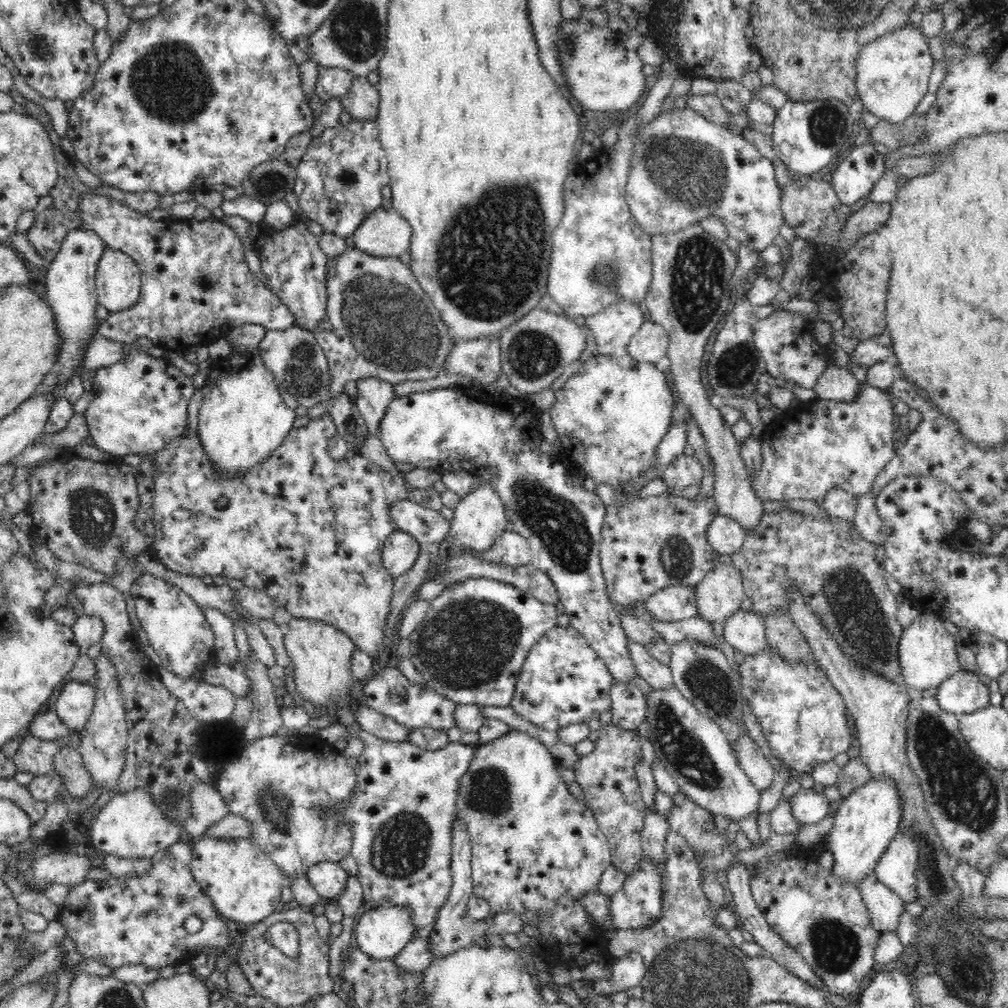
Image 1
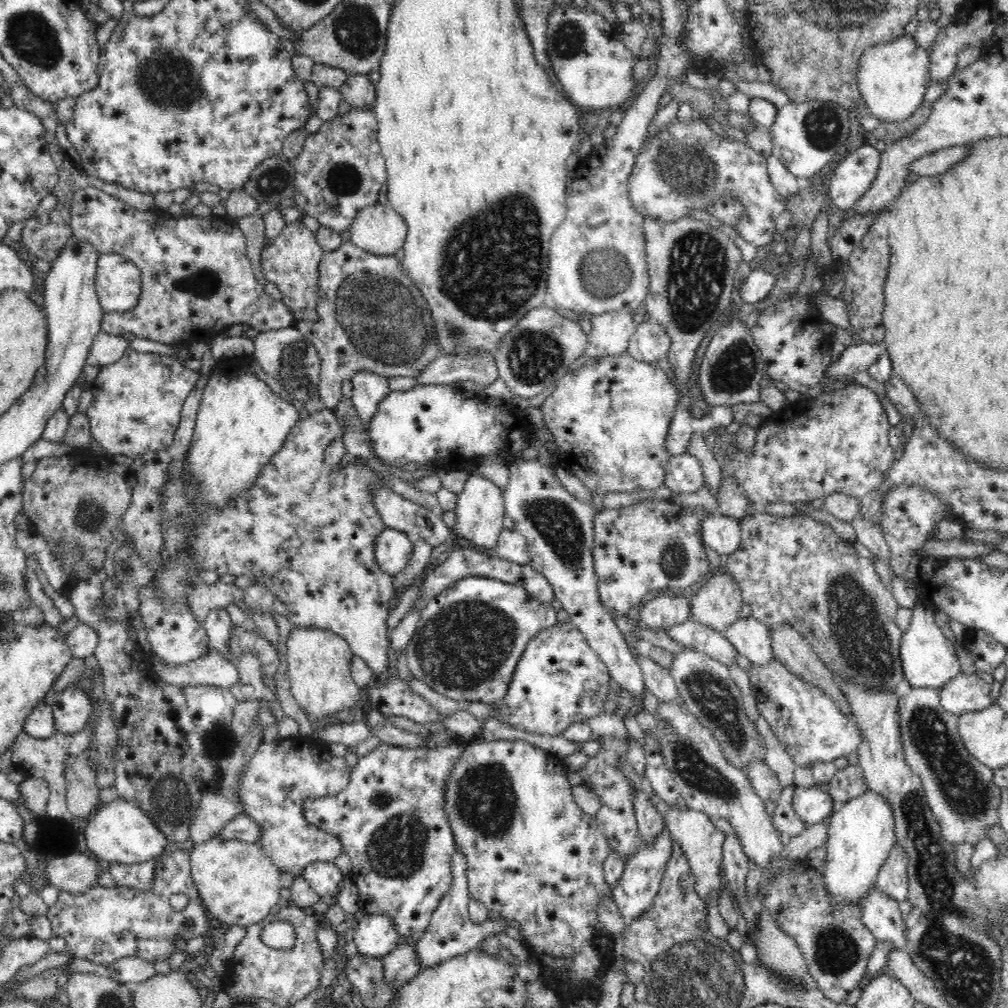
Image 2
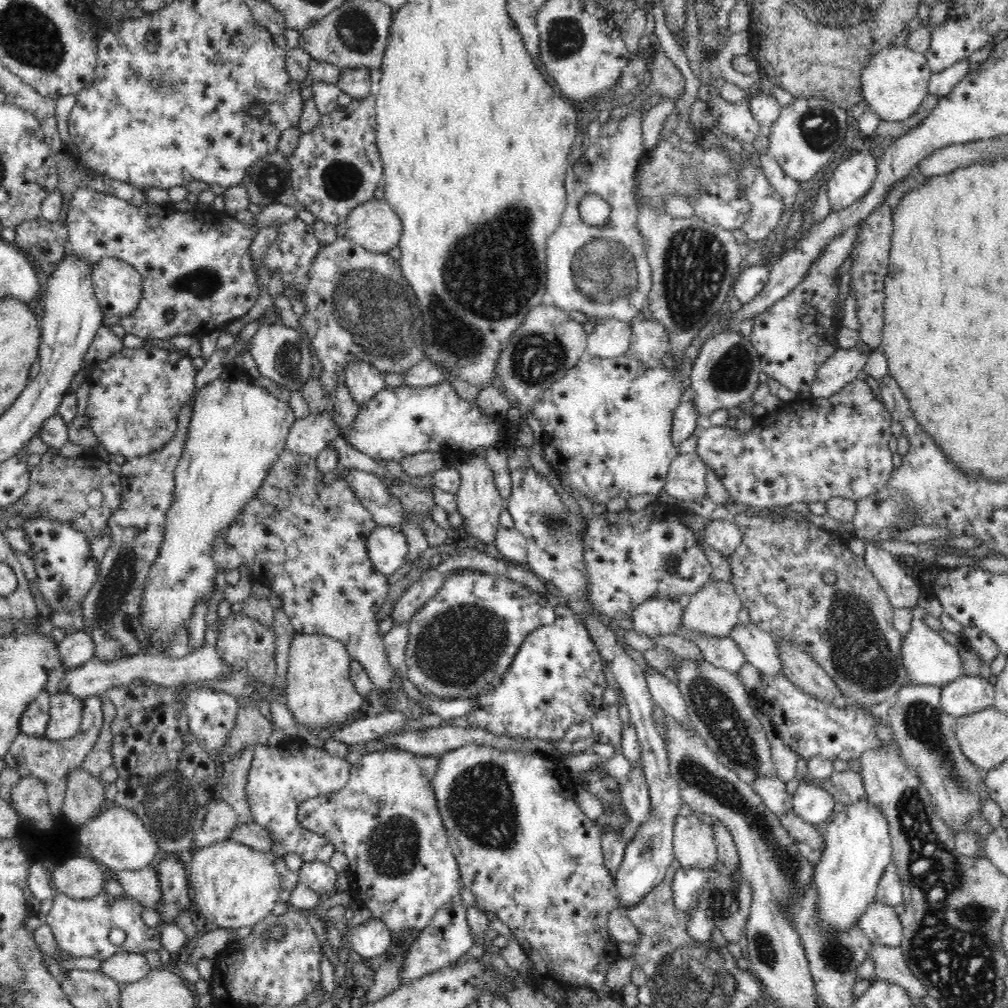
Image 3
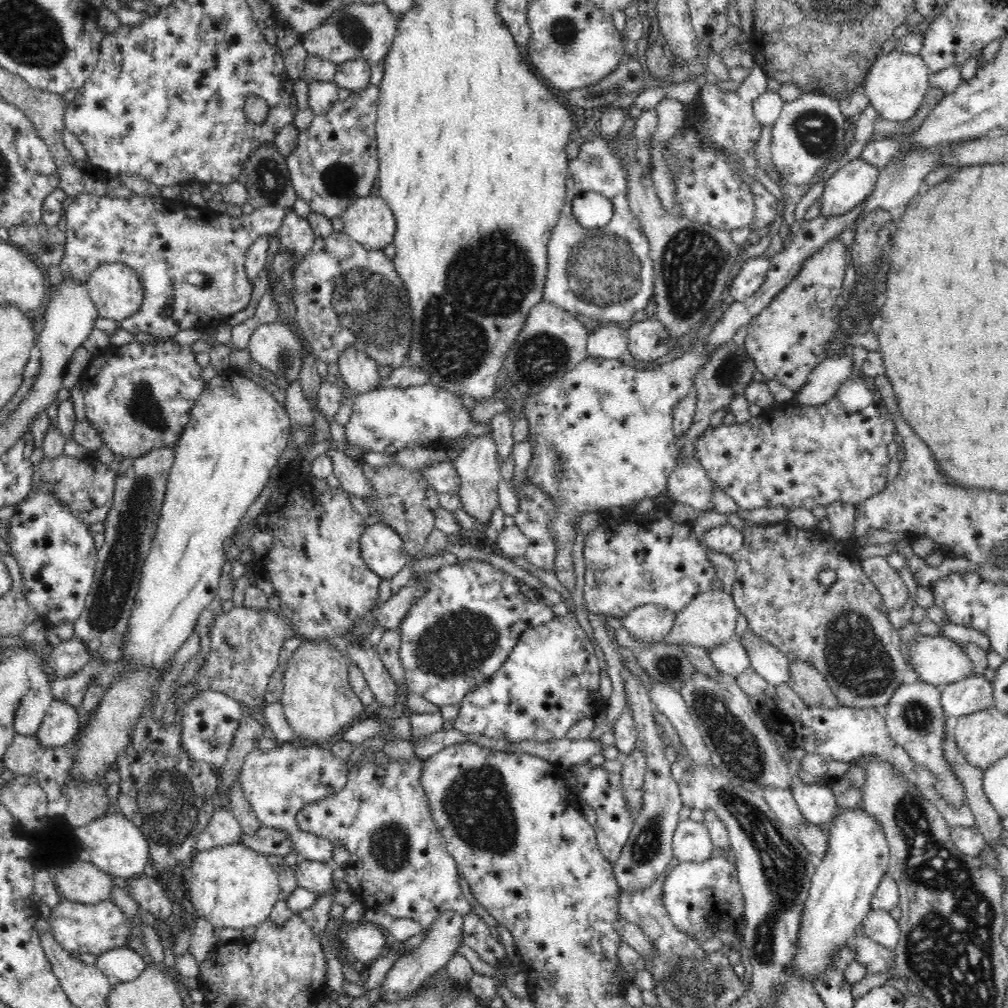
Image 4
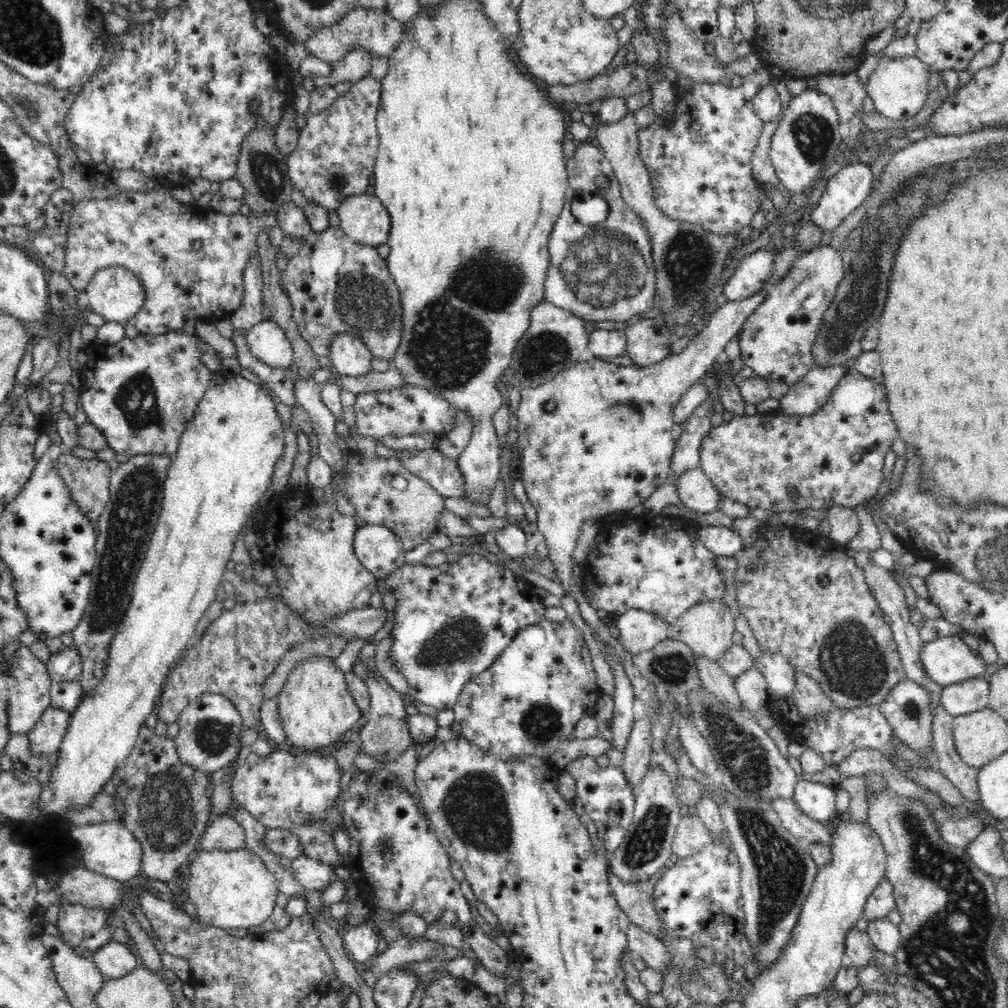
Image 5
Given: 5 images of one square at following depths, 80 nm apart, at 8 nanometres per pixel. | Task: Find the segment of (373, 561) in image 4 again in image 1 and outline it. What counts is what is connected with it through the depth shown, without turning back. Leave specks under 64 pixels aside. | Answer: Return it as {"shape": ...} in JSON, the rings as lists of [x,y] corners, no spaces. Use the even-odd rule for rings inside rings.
{"shape":[[[394,530],[383,542],[381,548],[381,559],[384,568],[396,578],[409,571],[416,562],[421,544],[407,532]]]}

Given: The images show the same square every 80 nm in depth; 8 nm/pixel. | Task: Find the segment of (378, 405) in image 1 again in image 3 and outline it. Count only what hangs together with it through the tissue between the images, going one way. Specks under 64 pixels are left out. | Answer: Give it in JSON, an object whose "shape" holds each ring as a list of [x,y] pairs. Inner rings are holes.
{"shape":[[[350,361],[347,367],[344,367],[342,379],[354,401],[361,407],[387,386],[382,374],[376,366],[366,361]]]}

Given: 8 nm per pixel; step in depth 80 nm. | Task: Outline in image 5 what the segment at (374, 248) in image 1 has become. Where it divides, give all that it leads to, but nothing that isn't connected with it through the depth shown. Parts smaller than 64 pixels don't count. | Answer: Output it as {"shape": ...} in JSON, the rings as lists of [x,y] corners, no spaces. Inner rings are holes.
{"shape":[[[376,195],[347,196],[338,208],[341,230],[363,246],[378,247],[390,238],[390,214]]]}

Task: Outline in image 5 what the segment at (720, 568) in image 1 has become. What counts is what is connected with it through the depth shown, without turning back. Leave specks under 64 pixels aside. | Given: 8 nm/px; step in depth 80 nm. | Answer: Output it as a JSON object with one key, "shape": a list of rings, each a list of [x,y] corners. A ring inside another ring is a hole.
{"shape":[[[711,599],[697,602],[682,614],[670,626],[669,636],[672,639],[684,641],[693,650],[694,654],[718,662],[722,658],[722,654],[732,646],[734,630],[734,618],[726,603],[722,599]]]}

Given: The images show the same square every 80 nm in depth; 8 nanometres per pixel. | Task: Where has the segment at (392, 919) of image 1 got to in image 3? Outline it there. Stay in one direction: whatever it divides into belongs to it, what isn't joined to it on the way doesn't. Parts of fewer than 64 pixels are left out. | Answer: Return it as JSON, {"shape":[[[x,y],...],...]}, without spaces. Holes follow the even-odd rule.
{"shape":[[[379,918],[368,919],[347,934],[352,949],[370,961],[382,959],[391,945],[396,945],[391,930]]]}

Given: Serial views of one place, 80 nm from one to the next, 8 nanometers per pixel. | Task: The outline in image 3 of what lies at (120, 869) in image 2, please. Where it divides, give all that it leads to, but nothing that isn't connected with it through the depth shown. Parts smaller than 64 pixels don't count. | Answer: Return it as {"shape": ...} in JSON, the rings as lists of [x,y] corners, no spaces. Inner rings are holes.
{"shape":[[[150,865],[142,870],[122,870],[112,875],[124,887],[127,896],[135,898],[145,908],[156,908],[162,900],[158,873]]]}

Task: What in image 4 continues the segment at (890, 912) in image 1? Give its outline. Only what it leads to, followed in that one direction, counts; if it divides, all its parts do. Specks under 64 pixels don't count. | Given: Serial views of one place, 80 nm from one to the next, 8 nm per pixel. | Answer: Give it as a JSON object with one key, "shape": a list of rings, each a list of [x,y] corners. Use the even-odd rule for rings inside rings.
{"shape":[[[870,910],[865,916],[861,932],[884,948],[895,950],[899,943],[900,927],[888,910]]]}

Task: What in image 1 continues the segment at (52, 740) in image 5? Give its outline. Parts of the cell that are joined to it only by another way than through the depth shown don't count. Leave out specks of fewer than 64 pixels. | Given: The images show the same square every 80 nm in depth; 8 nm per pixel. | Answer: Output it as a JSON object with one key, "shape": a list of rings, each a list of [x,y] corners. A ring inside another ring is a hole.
{"shape":[[[70,681],[64,684],[56,700],[56,714],[72,731],[81,733],[95,706],[95,686],[90,681]]]}

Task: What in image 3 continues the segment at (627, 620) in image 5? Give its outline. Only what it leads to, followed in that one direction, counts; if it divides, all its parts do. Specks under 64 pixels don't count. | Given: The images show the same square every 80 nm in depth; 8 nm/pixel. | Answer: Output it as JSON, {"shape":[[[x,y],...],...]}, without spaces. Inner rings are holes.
{"shape":[[[650,599],[634,608],[633,630],[648,638],[677,633],[685,604],[668,599]]]}

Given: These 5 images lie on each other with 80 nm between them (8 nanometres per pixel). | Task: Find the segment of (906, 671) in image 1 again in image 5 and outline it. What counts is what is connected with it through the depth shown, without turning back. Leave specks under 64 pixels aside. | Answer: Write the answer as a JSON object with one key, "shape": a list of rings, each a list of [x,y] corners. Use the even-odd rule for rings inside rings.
{"shape":[[[959,635],[938,637],[922,646],[922,665],[942,688],[986,674],[986,662]]]}

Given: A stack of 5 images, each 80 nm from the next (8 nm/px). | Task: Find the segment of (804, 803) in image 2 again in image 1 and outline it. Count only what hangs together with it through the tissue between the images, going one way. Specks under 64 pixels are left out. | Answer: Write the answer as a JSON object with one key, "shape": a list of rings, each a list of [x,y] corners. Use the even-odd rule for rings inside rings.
{"shape":[[[801,788],[789,801],[792,813],[801,826],[818,824],[834,809],[823,792],[816,792],[811,788]]]}

